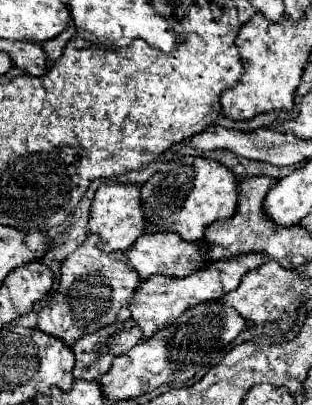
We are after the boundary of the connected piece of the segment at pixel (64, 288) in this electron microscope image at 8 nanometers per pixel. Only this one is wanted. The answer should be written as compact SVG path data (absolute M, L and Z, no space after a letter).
M88 235L86 241L64 259L60 267L58 293L52 293L50 303L42 305L38 311L36 329L68 343L68 347L72 347L80 337L106 327L106 323L128 321L128 299L140 283L138 273L130 269L124 253L104 253L96 243L98 235Z

